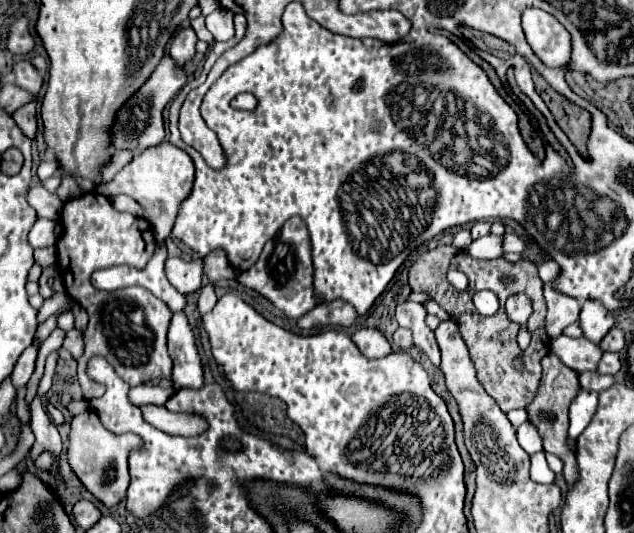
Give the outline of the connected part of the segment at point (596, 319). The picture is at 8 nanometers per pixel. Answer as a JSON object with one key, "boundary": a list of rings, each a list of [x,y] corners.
{"boundary":[[[587,300],[587,302],[583,302],[579,324],[583,328],[583,336],[589,338],[591,342],[599,344],[603,340],[603,336],[615,324],[615,318],[613,318],[613,312],[609,312],[603,304],[599,304],[595,300]]]}

